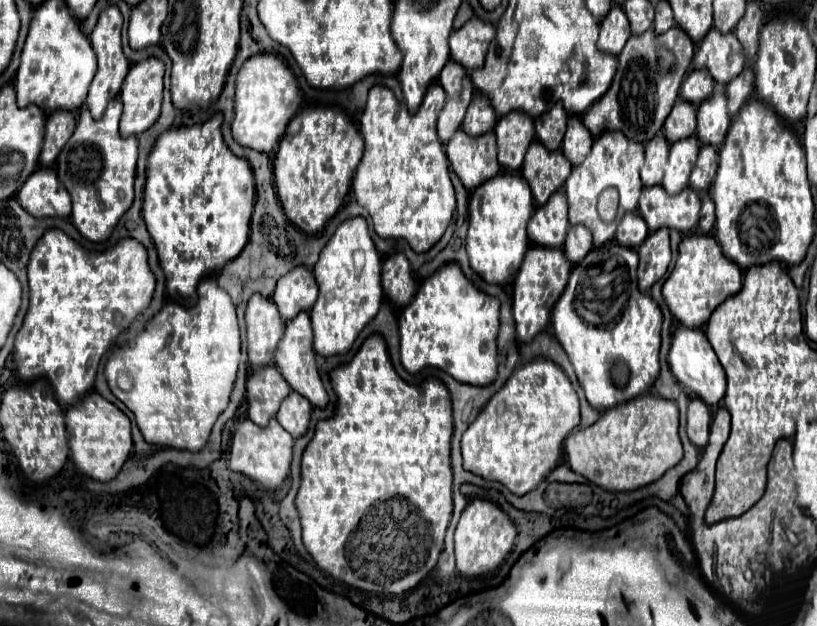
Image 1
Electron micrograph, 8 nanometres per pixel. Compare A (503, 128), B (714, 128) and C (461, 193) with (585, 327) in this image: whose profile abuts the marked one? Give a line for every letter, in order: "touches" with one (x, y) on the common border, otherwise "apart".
A: apart
B: apart
C: apart

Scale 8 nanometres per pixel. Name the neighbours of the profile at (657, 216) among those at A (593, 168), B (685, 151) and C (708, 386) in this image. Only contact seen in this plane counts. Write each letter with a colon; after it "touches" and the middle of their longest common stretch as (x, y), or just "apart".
A: touches (638, 199)
B: touches (670, 193)
C: apart

